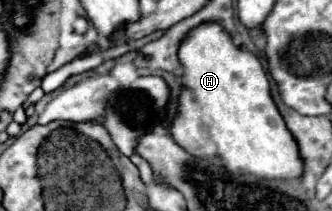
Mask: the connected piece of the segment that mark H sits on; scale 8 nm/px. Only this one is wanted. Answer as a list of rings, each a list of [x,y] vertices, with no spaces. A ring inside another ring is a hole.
[[[214,22],[200,24],[180,42],[184,92],[180,114],[170,126],[170,136],[192,156],[224,166],[228,172],[246,172],[264,180],[300,180],[304,174],[298,144],[286,128],[270,96],[270,80],[260,60],[238,46]]]

